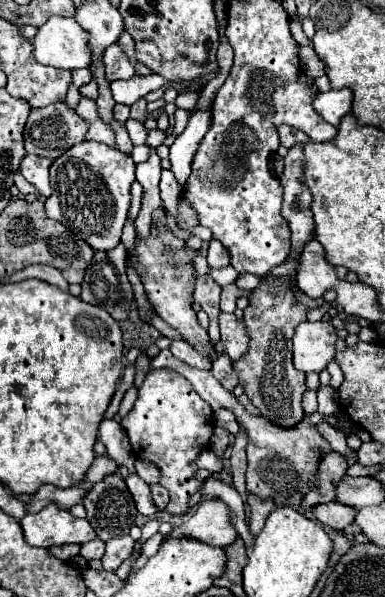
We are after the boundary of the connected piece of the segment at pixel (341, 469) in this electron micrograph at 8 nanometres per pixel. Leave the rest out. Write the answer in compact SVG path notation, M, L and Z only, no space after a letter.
M328 453L318 463L318 475L314 481L314 489L302 501L304 509L314 509L316 505L336 501L336 487L344 479L348 469L346 459L340 453Z

